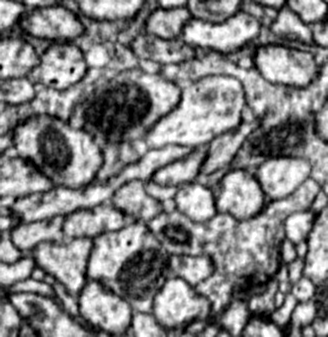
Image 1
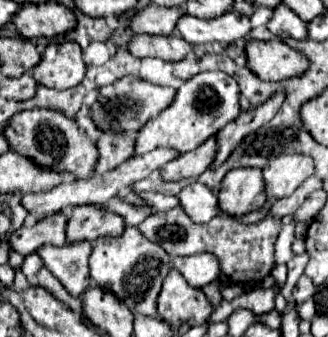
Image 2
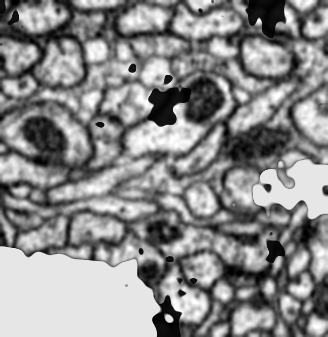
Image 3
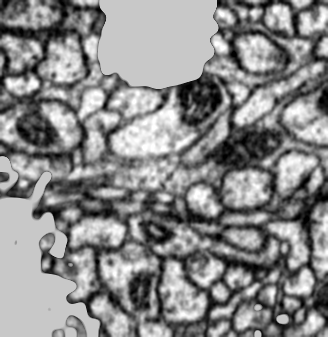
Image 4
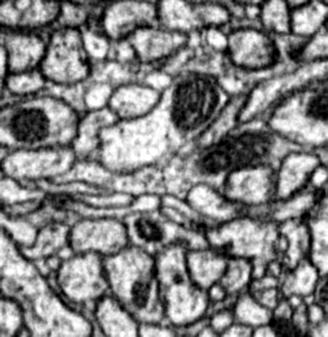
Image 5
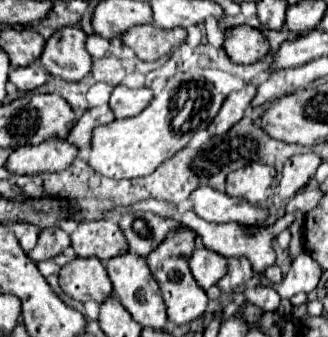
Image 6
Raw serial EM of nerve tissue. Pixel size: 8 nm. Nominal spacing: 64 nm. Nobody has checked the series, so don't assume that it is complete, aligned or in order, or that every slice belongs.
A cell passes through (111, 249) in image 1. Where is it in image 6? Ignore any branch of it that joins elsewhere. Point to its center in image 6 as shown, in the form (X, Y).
(138, 292)

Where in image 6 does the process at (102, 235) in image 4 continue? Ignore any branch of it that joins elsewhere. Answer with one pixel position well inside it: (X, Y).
(104, 239)

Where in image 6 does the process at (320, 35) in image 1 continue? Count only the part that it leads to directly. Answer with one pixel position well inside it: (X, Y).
(306, 17)

